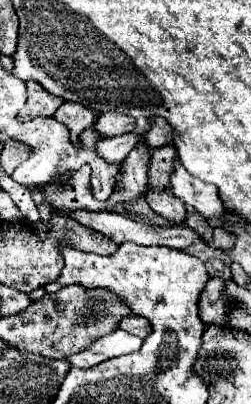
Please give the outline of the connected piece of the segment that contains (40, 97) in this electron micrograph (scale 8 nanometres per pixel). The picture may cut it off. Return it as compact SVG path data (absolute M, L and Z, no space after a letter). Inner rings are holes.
M28 81L26 87L28 87L28 99L18 113L20 121L30 121L34 117L52 117L56 109L64 103L64 99L50 95L46 89L42 89L34 81Z

